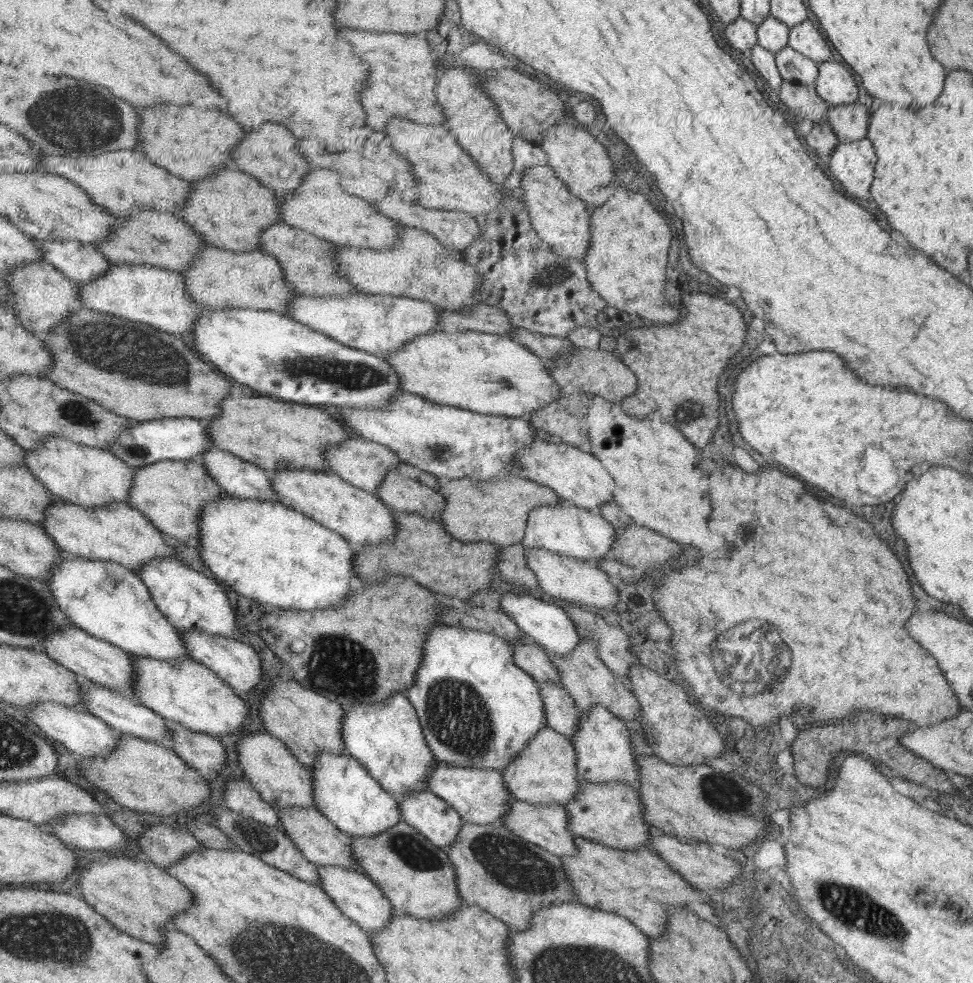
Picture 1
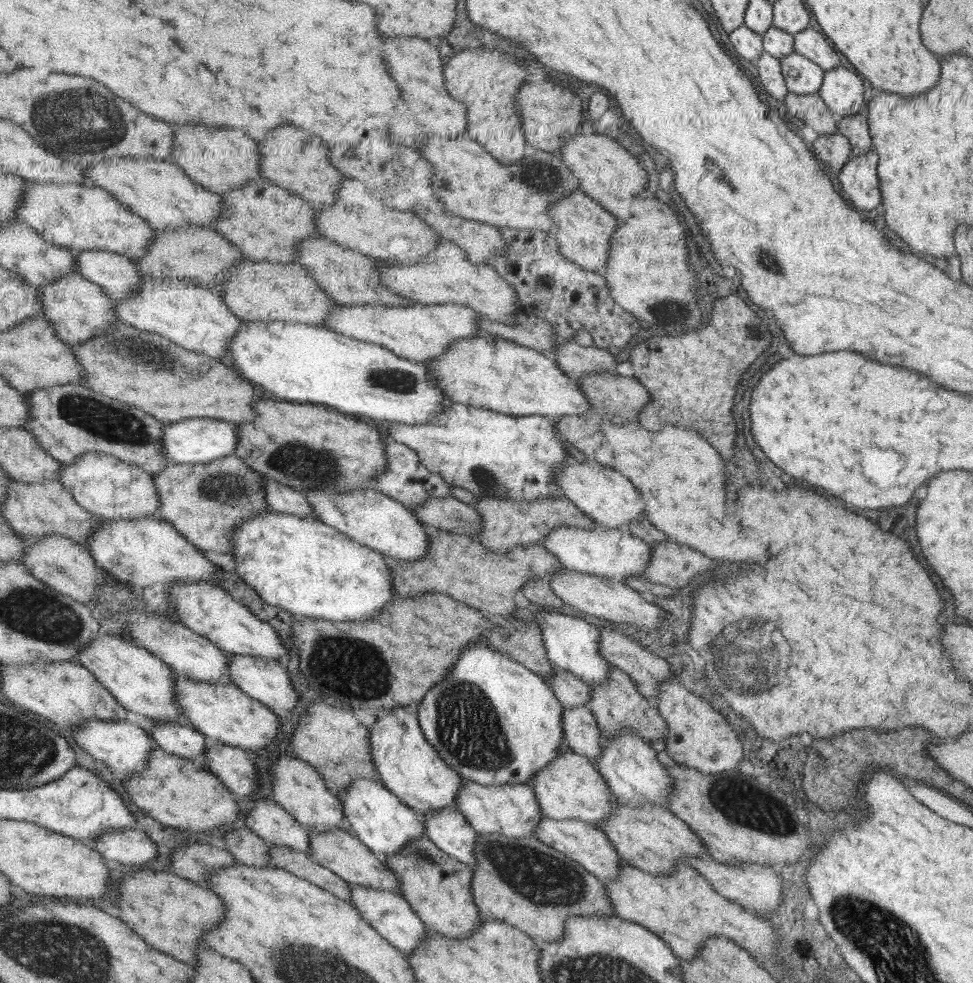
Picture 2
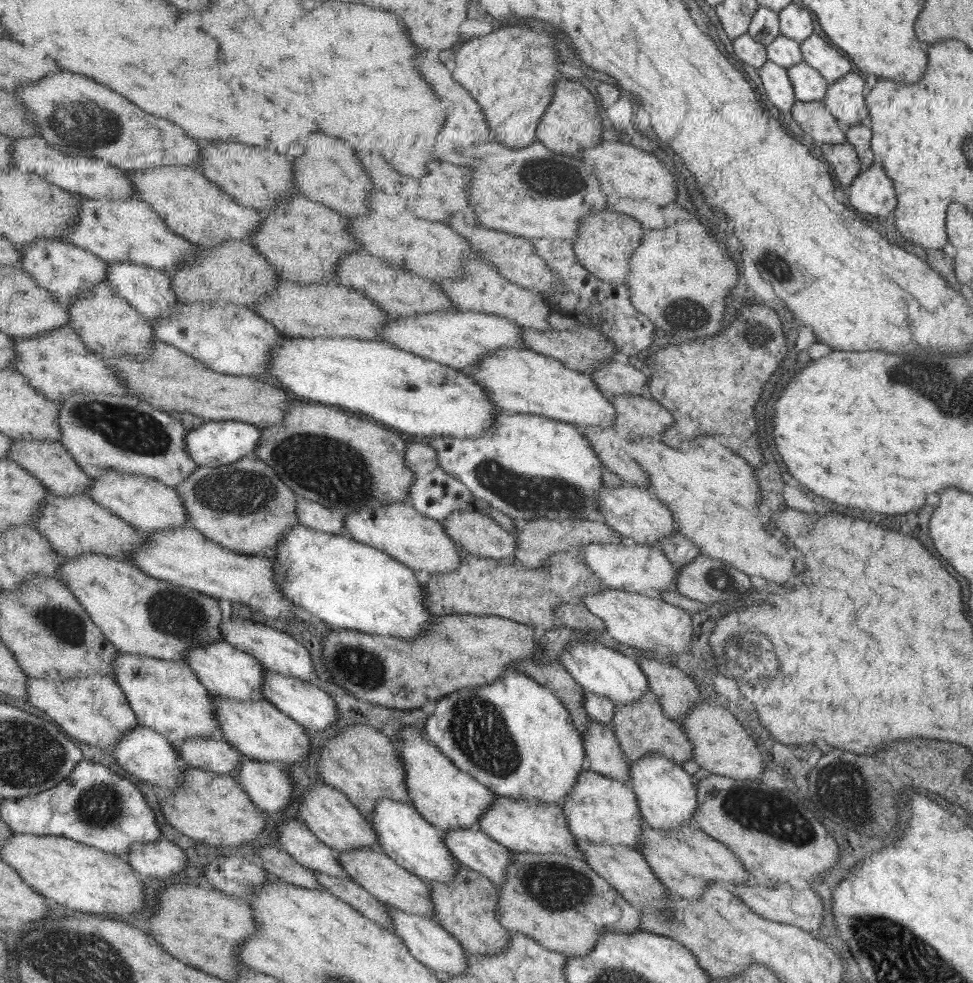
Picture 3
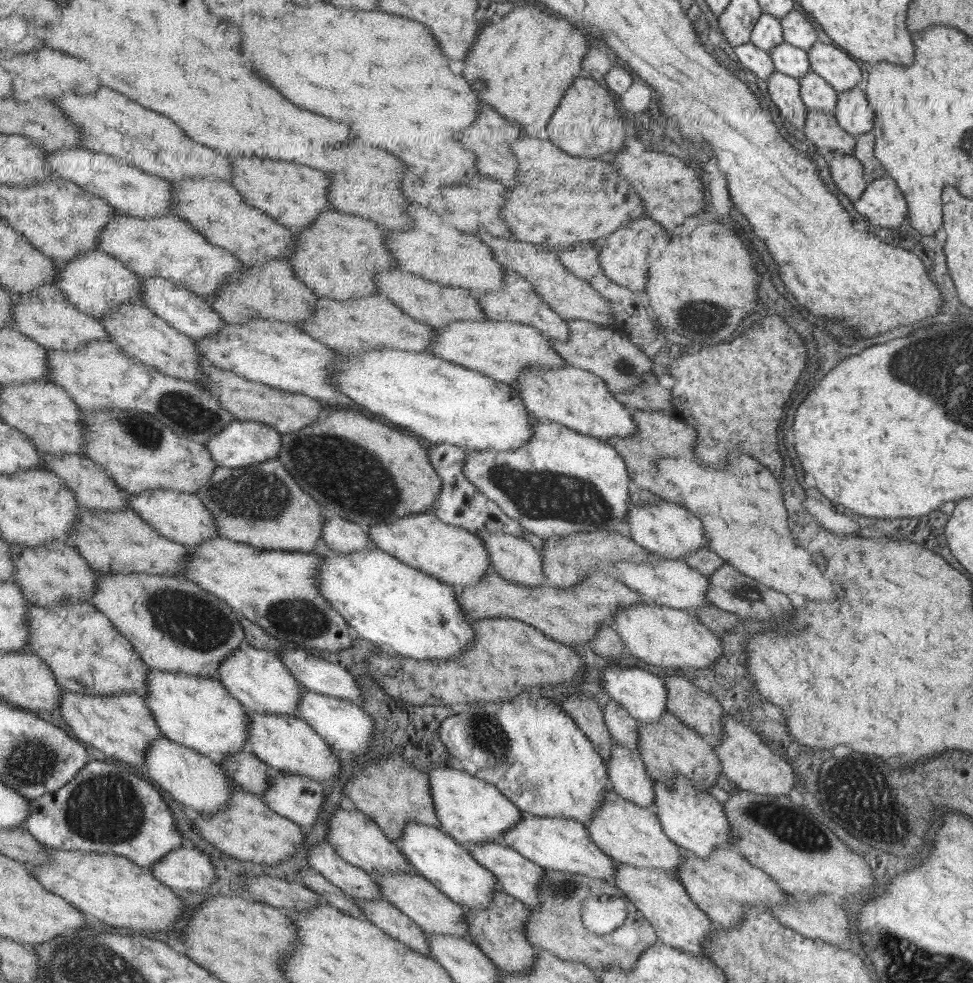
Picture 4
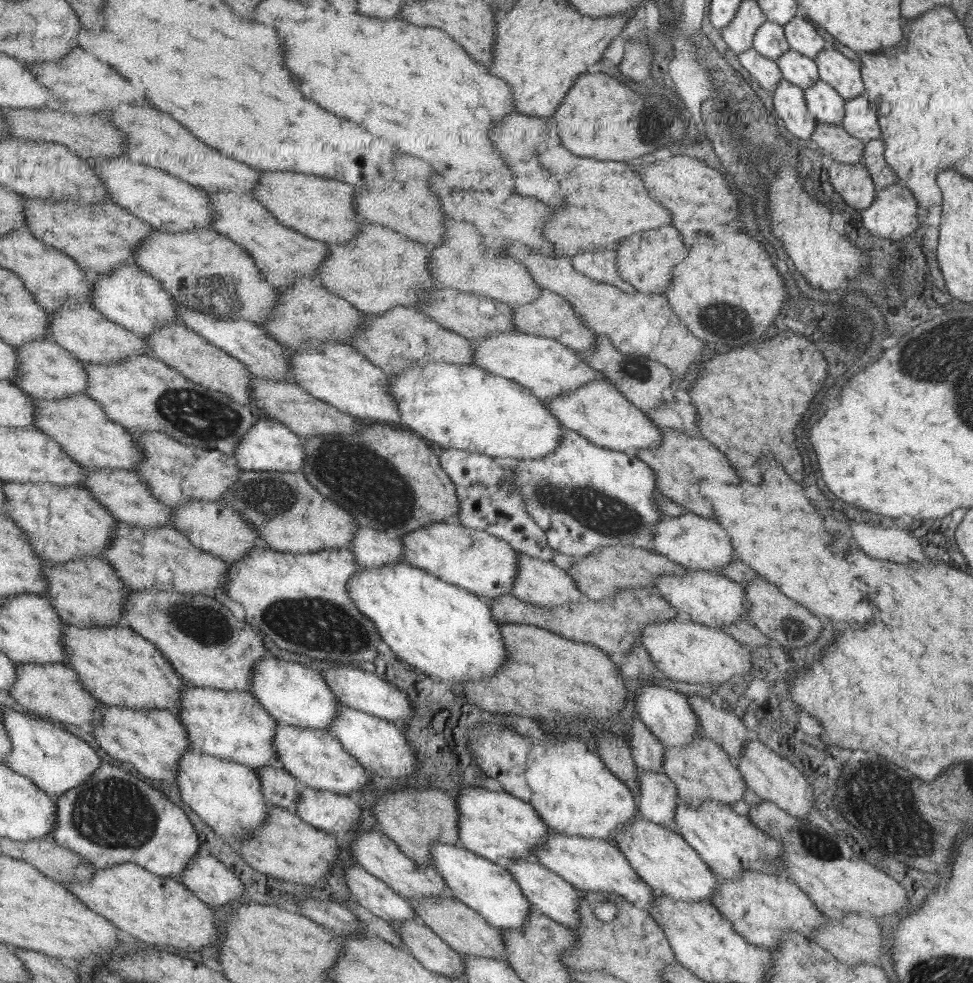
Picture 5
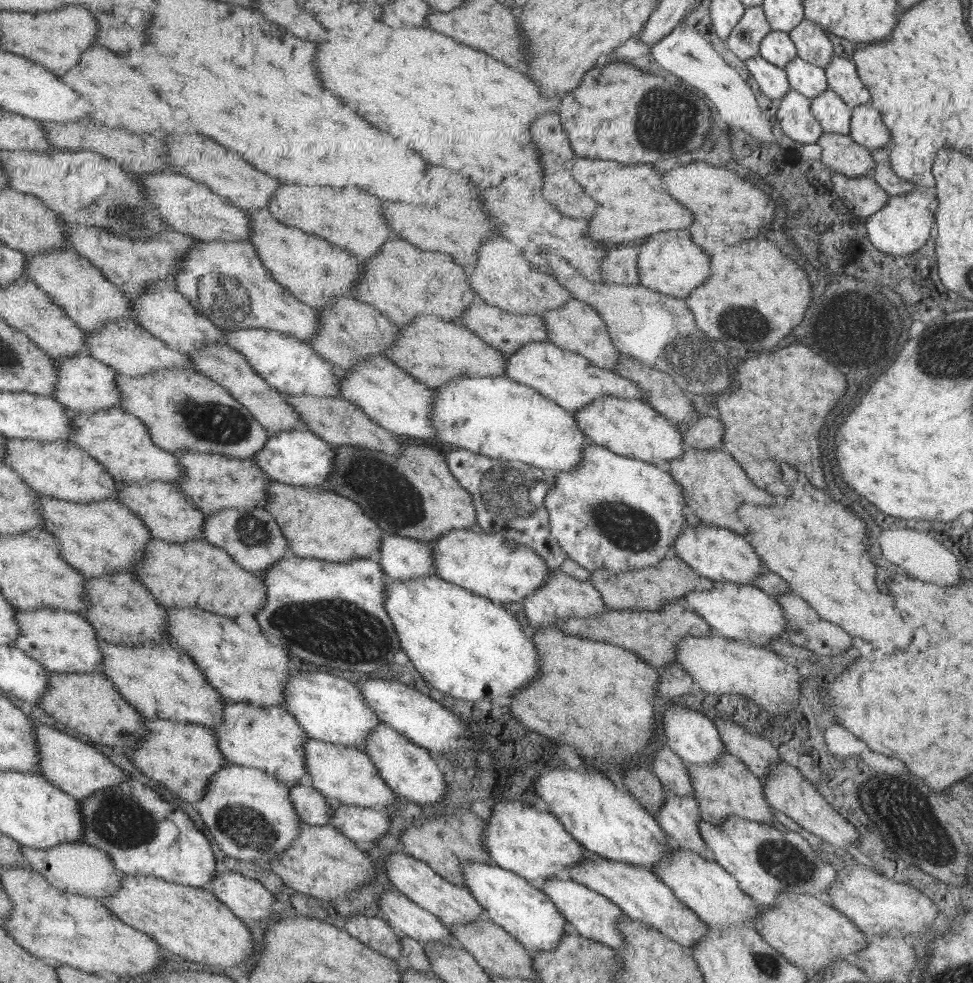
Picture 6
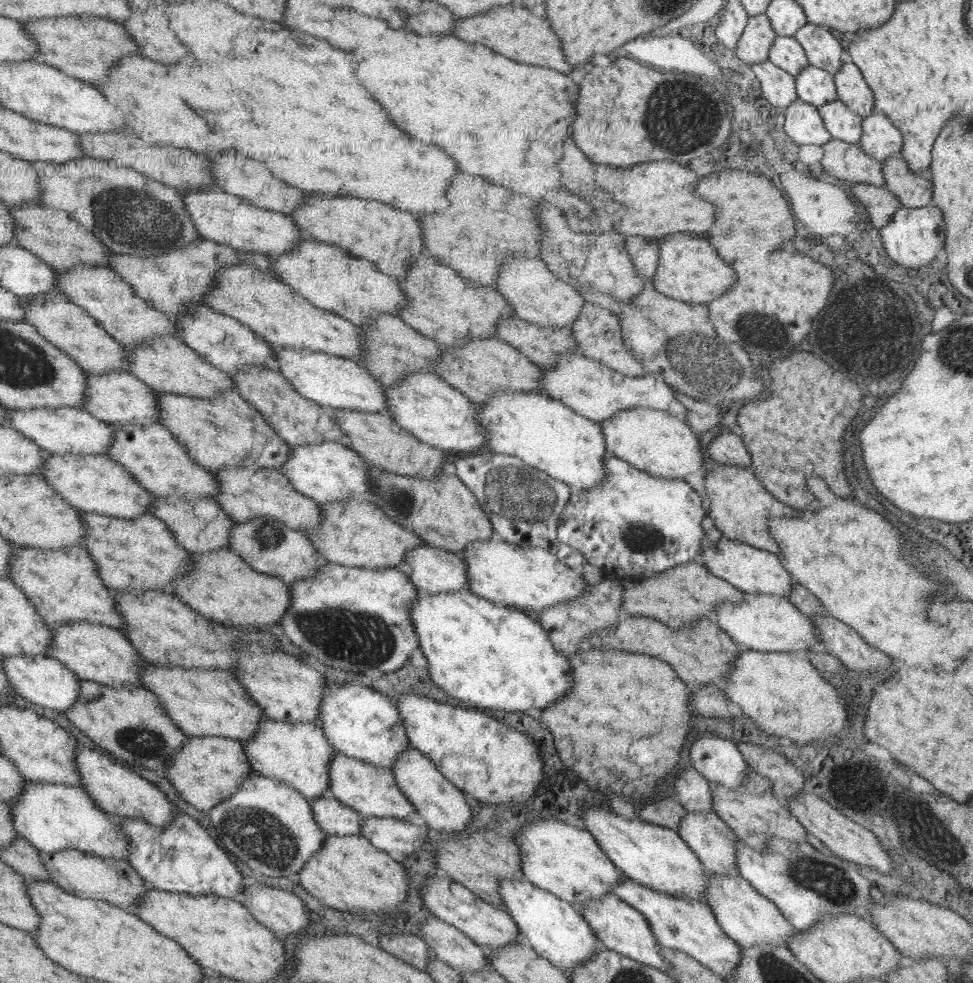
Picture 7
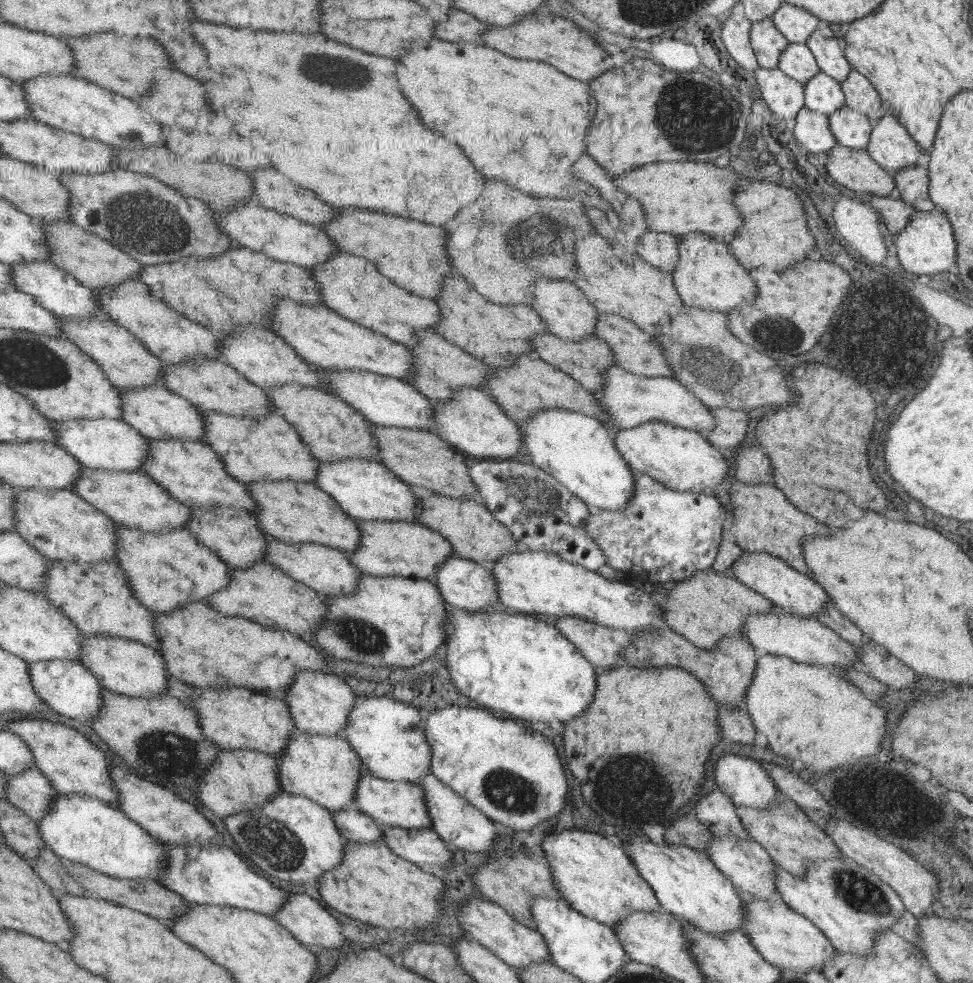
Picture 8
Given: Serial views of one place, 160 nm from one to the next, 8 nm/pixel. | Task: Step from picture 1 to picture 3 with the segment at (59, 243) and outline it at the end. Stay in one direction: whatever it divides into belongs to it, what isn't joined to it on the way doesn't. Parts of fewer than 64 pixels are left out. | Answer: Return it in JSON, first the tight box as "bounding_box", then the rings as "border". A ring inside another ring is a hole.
{"bounding_box":[104,262,177,321],"border":[[[113,262],[107,264],[104,282],[110,284],[113,293],[124,298],[132,307],[136,307],[149,321],[154,318],[165,318],[174,312],[177,296],[172,289],[172,282],[167,274],[144,265]]]}

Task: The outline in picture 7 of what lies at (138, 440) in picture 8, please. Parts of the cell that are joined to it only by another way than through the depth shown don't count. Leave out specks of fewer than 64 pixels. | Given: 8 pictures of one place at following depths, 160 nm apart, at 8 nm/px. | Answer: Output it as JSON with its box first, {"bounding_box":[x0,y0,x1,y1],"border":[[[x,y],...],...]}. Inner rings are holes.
{"bounding_box":[5,407,114,456],"border":[[[37,407],[30,410],[7,410],[5,426],[9,426],[36,442],[45,452],[77,455],[97,454],[107,456],[114,430],[110,423],[95,418],[89,412],[71,407]]]}

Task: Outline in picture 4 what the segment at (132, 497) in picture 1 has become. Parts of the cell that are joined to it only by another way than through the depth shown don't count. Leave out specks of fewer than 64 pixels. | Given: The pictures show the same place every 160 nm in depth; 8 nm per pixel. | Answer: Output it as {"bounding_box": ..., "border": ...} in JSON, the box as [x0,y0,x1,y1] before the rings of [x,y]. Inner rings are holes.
{"bounding_box":[196,458,325,553],"border":[[[270,458],[268,461],[241,468],[216,467],[208,482],[196,492],[196,495],[214,516],[218,536],[225,537],[227,540],[245,543],[263,550],[301,551],[302,553],[312,552],[323,541],[321,529],[325,516],[320,503],[301,490],[279,459]]]}

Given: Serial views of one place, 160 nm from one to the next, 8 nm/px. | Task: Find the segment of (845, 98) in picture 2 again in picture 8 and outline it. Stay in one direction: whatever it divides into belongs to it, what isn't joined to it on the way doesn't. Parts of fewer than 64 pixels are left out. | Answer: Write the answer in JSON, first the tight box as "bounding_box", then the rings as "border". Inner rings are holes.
{"bounding_box":[865,112,925,177],"border":[[[888,112],[873,122],[865,150],[890,177],[906,166],[915,166],[919,156],[925,154]]]}

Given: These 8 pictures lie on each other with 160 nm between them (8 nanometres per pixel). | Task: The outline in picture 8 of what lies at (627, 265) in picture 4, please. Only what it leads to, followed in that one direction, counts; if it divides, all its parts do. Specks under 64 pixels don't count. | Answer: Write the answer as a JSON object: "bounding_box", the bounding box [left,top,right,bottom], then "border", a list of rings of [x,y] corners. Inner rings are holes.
{"bounding_box":[671,234,758,312],"border":[[[687,234],[679,242],[681,262],[673,266],[671,271],[674,289],[681,300],[689,306],[698,309],[717,310],[717,312],[731,312],[733,308],[741,306],[743,302],[753,302],[758,293],[756,282],[751,280],[749,272],[739,266],[725,244],[713,240],[701,240],[699,236]]]}

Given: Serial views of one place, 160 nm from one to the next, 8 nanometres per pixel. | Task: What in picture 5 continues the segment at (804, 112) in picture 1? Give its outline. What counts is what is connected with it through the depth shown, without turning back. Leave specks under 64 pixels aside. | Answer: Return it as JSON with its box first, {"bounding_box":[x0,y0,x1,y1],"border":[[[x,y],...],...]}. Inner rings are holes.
{"bounding_box":[811,122,864,164],"border":[[[816,122],[811,142],[821,150],[827,150],[831,159],[841,164],[860,164],[864,142],[846,134],[841,126]]]}

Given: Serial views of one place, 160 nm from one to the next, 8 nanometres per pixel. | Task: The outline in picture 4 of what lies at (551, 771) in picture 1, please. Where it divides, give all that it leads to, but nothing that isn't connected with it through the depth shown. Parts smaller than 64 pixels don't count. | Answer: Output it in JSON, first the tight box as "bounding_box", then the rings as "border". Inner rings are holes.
{"bounding_box":[583,788,685,876],"border":[[[611,788],[600,808],[596,809],[583,826],[588,830],[592,841],[614,862],[641,868],[658,868],[673,876],[678,866],[684,862],[685,851],[664,833],[653,808],[637,806],[636,803],[615,794]]]}

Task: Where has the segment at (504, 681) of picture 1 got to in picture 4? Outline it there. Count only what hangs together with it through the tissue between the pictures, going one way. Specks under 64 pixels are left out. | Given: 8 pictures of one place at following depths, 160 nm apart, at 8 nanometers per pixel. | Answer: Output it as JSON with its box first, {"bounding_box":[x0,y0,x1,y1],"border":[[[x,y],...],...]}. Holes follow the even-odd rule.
{"bounding_box":[439,690,610,824],"border":[[[523,690],[521,694],[511,700],[503,702],[482,702],[475,701],[474,704],[479,704],[479,714],[455,713],[449,718],[445,718],[439,723],[439,740],[443,742],[443,746],[447,748],[453,762],[462,768],[467,774],[473,775],[475,778],[482,781],[492,783],[505,795],[512,803],[516,804],[522,812],[528,812],[535,816],[548,816],[549,818],[568,818],[569,820],[579,820],[582,824],[586,824],[594,815],[597,808],[600,808],[605,800],[605,795],[609,791],[610,783],[608,780],[607,766],[604,760],[596,753],[596,749],[592,747],[591,740],[582,731],[572,718],[567,715],[560,707],[556,700],[541,697],[536,691]]]}

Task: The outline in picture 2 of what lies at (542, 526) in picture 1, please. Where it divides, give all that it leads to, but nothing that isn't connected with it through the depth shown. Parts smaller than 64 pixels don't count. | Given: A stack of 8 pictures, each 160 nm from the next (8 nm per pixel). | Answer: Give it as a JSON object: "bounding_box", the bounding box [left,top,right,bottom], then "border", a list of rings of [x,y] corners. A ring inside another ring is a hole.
{"bounding_box":[539,525,652,581],"border":[[[600,525],[589,530],[581,526],[556,526],[539,544],[551,552],[561,568],[567,571],[587,572],[620,581],[628,576],[642,576],[652,556],[649,545],[631,535],[628,530]]]}

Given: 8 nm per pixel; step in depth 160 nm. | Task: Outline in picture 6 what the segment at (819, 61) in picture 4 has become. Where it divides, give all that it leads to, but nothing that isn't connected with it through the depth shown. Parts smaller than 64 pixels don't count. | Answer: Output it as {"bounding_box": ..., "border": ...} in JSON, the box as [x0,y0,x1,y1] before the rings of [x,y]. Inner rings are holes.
{"bounding_box":[824,55,870,109],"border":[[[833,55],[824,68],[828,89],[853,109],[863,103],[870,102],[869,91],[863,86],[856,73],[856,66],[849,60]]]}

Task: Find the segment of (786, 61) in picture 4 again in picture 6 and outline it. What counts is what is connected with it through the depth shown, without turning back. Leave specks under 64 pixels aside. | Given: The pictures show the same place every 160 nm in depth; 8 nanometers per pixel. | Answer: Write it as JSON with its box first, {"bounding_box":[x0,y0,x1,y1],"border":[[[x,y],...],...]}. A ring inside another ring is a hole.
{"bounding_box":[783,56,828,99],"border":[[[797,56],[792,58],[783,70],[786,72],[789,88],[808,99],[815,98],[828,88],[824,69]]]}

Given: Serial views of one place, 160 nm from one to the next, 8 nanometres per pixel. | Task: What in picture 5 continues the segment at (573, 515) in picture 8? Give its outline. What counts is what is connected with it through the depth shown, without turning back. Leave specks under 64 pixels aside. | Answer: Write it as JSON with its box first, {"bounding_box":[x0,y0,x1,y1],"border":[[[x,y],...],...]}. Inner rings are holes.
{"bounding_box":[439,448,552,561],"border":[[[443,448],[439,452],[440,466],[444,469],[455,484],[455,491],[459,499],[457,518],[453,521],[467,529],[487,531],[497,538],[504,539],[513,550],[529,555],[531,558],[539,558],[551,561],[552,547],[548,545],[547,534],[529,516],[522,503],[522,498],[517,494],[506,492],[507,484],[502,485],[502,479],[509,479],[507,470],[503,468],[506,461],[499,461],[494,457],[475,453],[467,449]]]}

